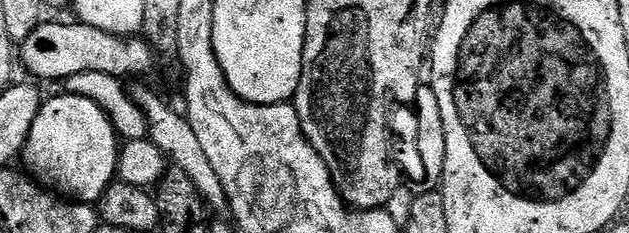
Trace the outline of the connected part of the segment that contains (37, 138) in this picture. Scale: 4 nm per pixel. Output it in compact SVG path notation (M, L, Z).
M63 92L62 97L43 100L42 109L32 123L25 147L20 154L26 160L25 168L29 176L55 195L61 195L74 203L97 203L104 191L116 179L118 172L118 150L120 138L114 132L112 123L92 99L84 99L75 94Z

